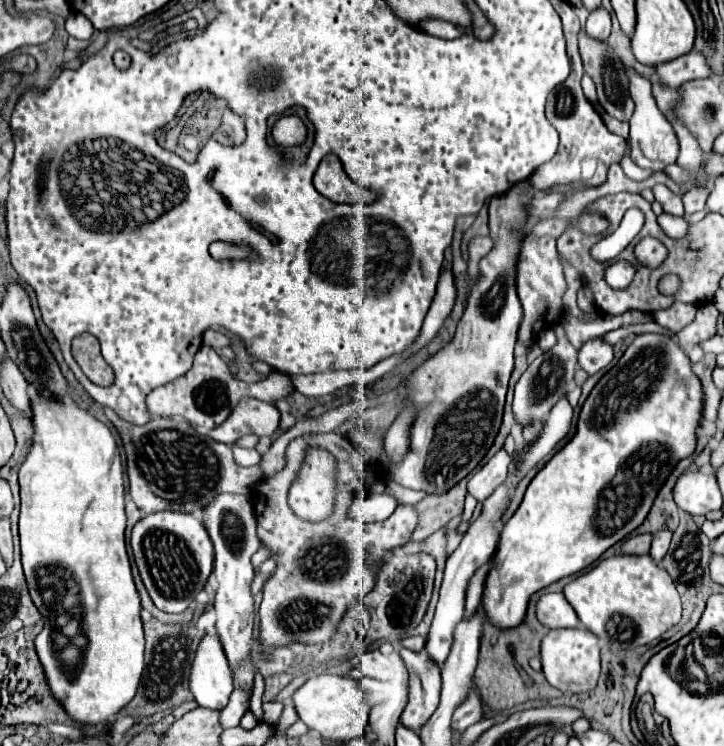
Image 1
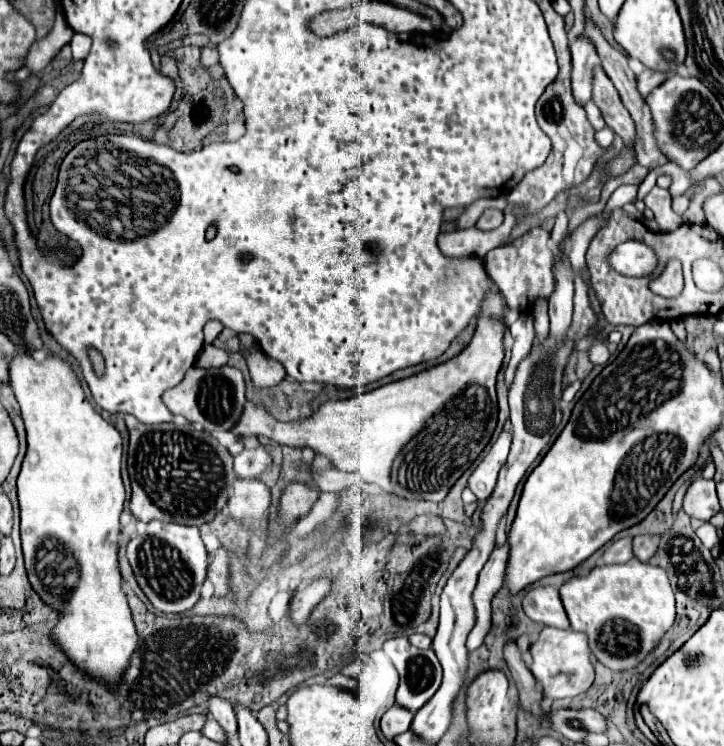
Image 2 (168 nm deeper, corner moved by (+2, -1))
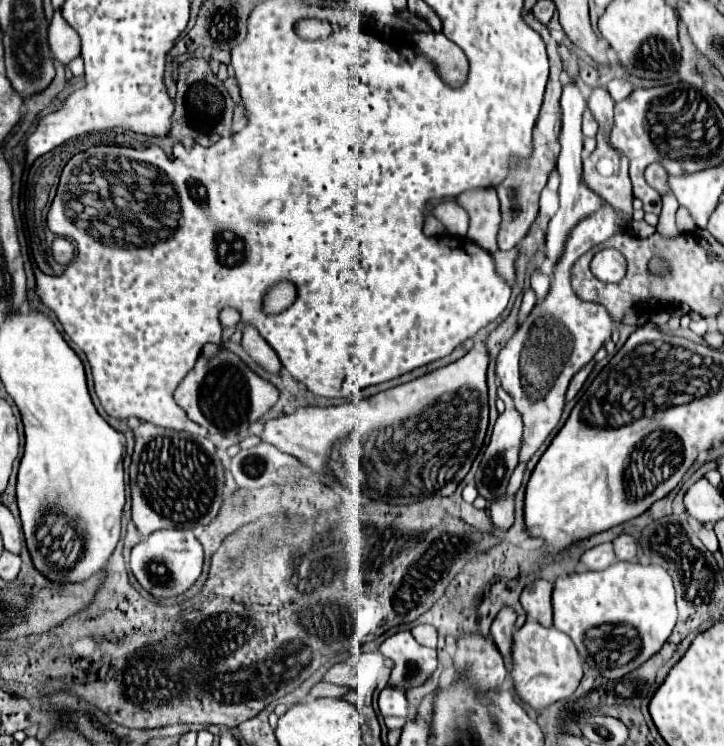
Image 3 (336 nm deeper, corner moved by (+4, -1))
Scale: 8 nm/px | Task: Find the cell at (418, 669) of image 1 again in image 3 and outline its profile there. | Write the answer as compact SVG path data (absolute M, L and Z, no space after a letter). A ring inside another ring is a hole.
M400 631L380 645L380 653L394 661L390 683L402 689L420 685L438 665L436 649L422 647L410 631Z

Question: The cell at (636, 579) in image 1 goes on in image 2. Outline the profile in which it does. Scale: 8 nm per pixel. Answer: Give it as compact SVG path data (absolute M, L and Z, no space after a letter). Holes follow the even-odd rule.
M636 557L622 565L598 565L588 575L572 577L560 587L560 599L564 603L572 629L586 633L592 653L598 657L600 663L614 671L636 667L660 643L676 617L674 591L670 587L668 575L660 567L636 561Z

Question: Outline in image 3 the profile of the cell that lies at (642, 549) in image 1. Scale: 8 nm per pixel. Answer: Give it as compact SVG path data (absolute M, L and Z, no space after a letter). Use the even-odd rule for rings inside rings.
M602 543L602 545L596 545L588 551L584 551L580 561L586 565L588 571L602 571L602 569L610 567L616 561L614 551L612 551L612 543Z

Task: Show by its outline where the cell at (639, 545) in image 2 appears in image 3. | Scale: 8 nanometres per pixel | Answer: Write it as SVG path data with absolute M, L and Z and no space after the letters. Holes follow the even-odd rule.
M618 535L612 541L612 545L614 545L614 553L616 553L618 561L634 561L636 559L638 545L636 545L634 537L630 537L630 535Z

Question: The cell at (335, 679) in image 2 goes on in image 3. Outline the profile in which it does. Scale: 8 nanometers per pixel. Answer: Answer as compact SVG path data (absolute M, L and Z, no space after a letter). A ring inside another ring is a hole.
M320 681L320 683L316 683L312 689L310 689L310 697L312 699L316 699L316 697L344 697L348 693L348 689L346 687L338 687L338 685L330 685L330 683L326 683L326 681Z

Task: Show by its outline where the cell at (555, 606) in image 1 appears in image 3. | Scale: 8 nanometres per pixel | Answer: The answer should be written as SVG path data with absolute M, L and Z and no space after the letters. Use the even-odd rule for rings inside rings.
M536 579L524 587L520 595L520 603L528 617L536 619L540 625L552 625L552 583L546 579Z

